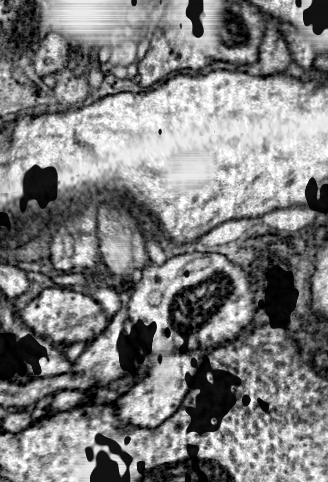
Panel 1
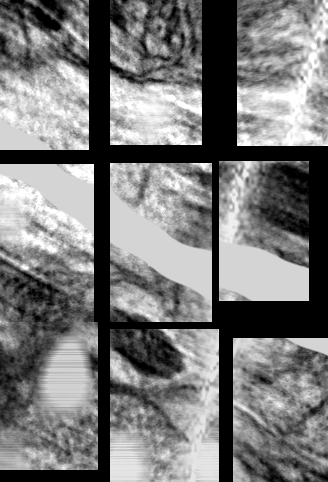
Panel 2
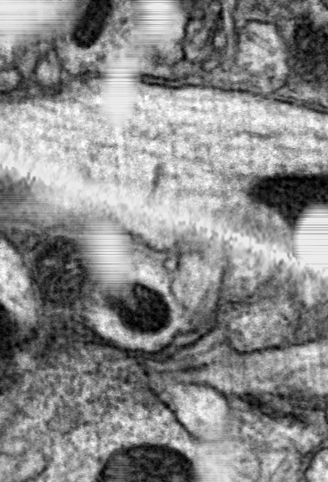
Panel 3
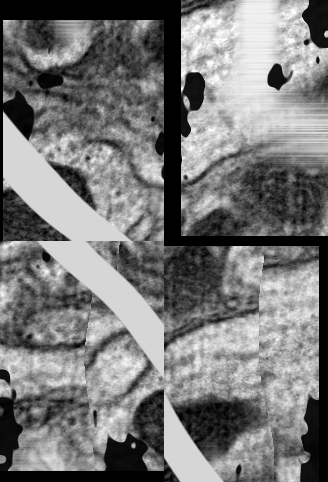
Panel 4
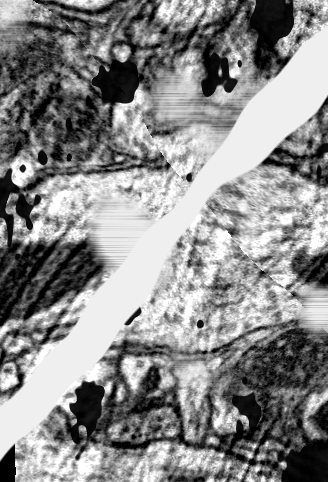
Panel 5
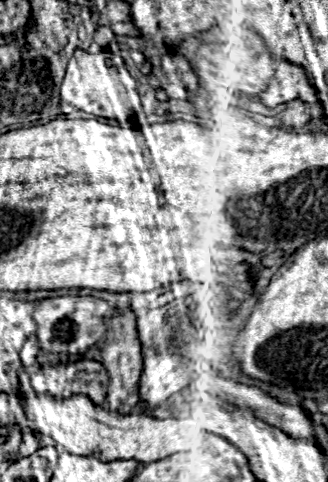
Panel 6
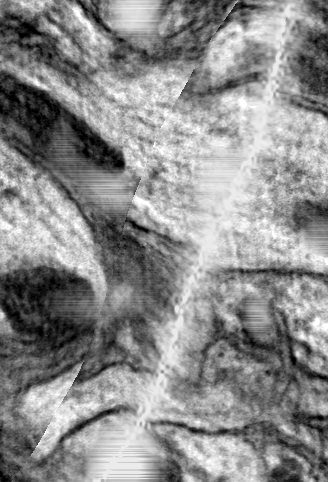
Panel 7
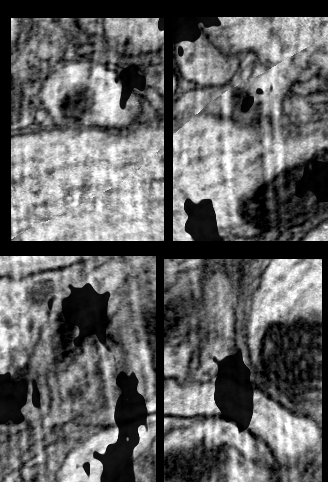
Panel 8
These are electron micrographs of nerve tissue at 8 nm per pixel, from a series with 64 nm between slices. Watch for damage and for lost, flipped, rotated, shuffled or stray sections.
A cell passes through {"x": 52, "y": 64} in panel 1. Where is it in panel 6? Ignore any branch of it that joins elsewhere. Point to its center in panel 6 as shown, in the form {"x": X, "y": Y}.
{"x": 98, "y": 84}

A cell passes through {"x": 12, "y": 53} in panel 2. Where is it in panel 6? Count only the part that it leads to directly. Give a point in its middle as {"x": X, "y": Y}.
{"x": 297, "y": 116}

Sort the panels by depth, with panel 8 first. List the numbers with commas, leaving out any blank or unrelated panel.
8, 7, 6, 5, 4, 3, 2, 1

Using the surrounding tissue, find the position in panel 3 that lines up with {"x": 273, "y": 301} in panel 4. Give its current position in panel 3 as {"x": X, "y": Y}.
{"x": 235, "y": 122}

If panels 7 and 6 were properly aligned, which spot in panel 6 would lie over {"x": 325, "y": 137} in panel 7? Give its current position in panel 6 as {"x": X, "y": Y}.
{"x": 9, "y": 149}

